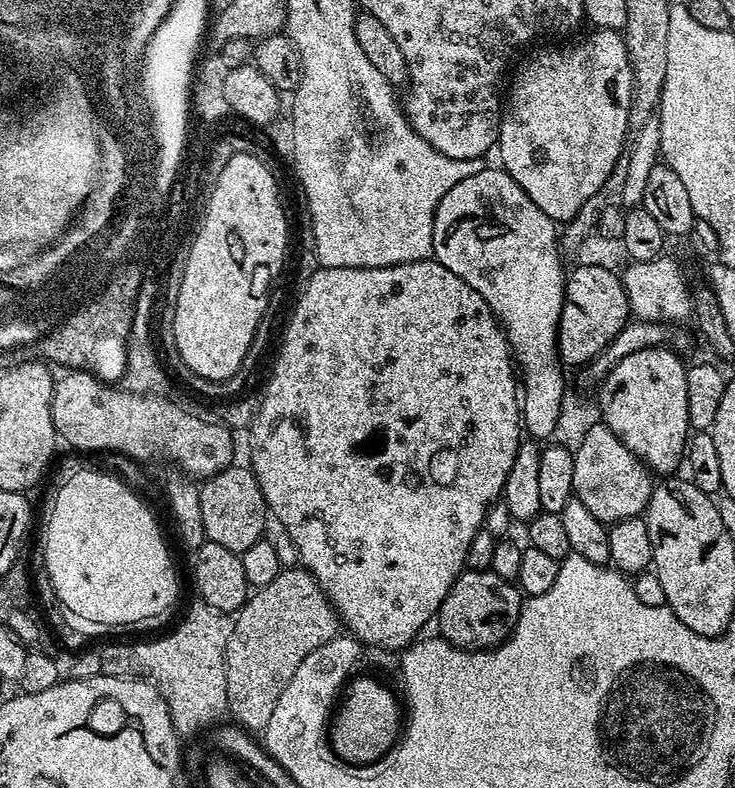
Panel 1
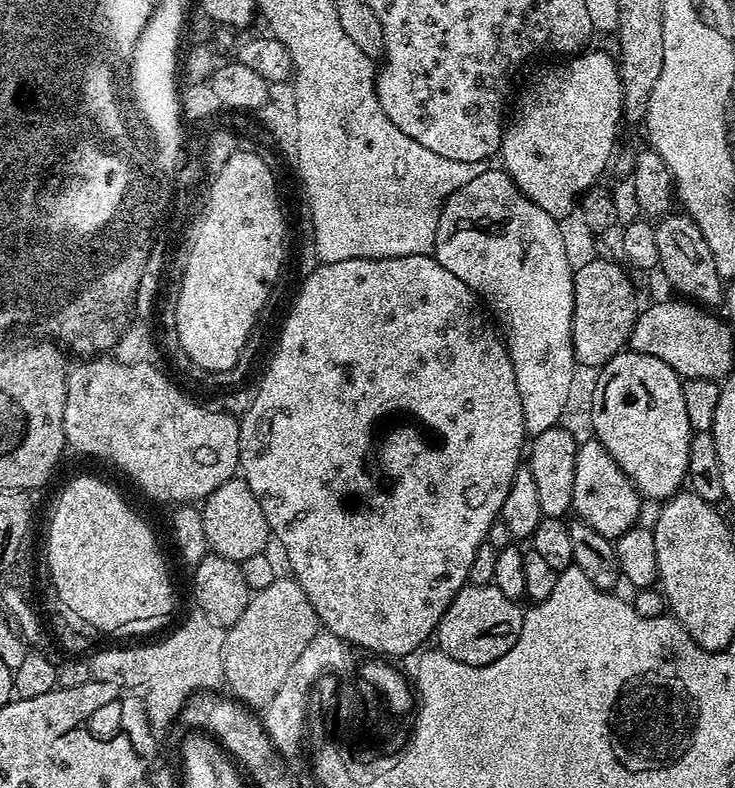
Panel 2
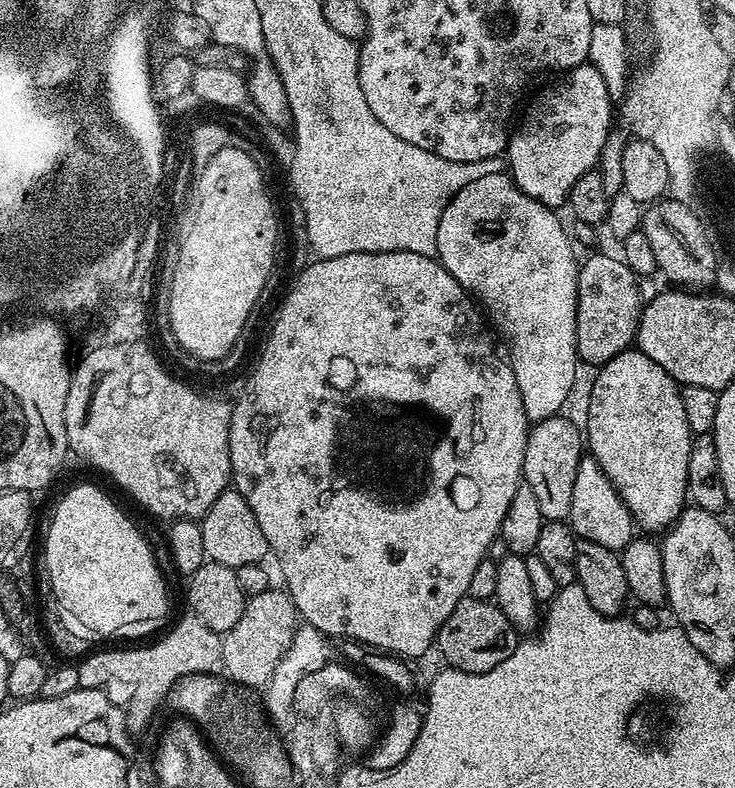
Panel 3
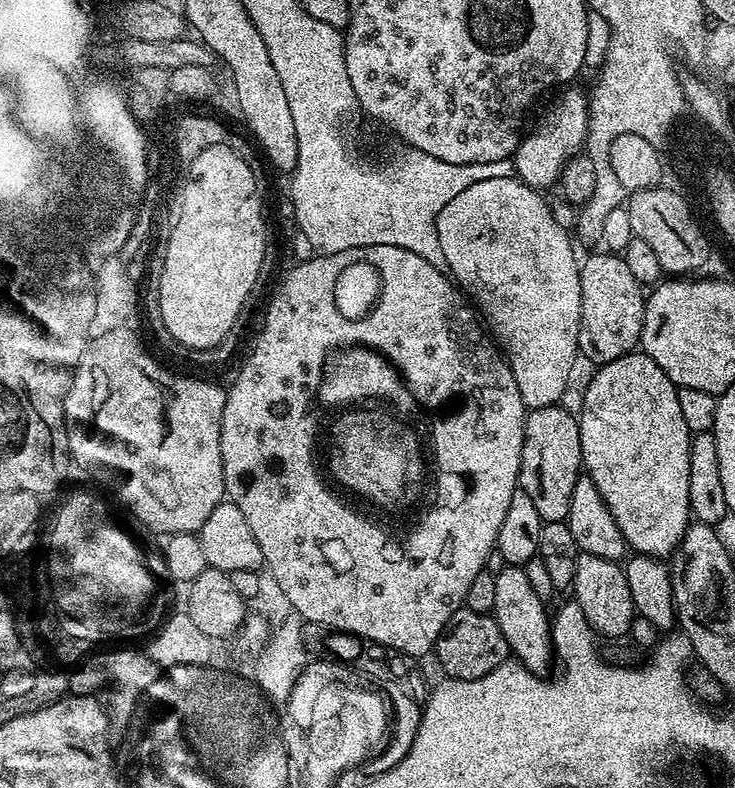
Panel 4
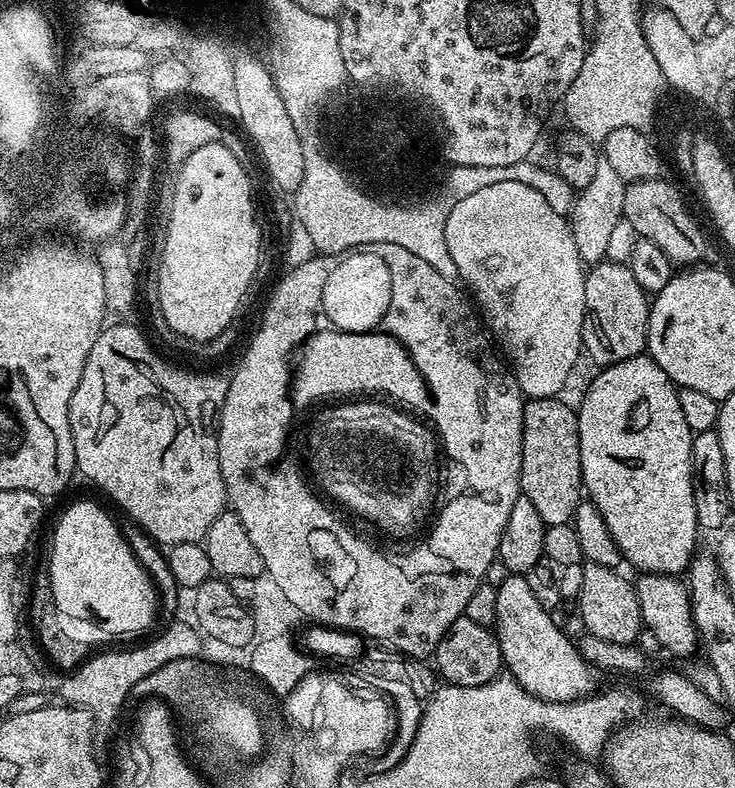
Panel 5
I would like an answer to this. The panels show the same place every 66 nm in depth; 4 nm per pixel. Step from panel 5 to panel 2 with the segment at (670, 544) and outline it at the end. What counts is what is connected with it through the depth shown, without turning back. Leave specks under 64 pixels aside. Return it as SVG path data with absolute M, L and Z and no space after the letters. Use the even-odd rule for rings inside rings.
M631 350L619 352L599 369L598 392L594 402L594 436L613 456L614 462L632 480L645 501L663 502L681 491L688 474L692 427L686 418L686 402L682 399L681 377L662 358L638 354Z

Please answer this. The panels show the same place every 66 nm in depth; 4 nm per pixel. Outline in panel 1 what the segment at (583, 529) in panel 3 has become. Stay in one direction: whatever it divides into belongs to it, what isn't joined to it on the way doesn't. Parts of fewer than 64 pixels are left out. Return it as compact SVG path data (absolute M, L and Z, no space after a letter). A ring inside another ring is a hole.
M597 422L574 449L573 456L573 495L594 518L611 526L628 517L639 516L647 509L654 487L650 470L621 442L616 432Z

